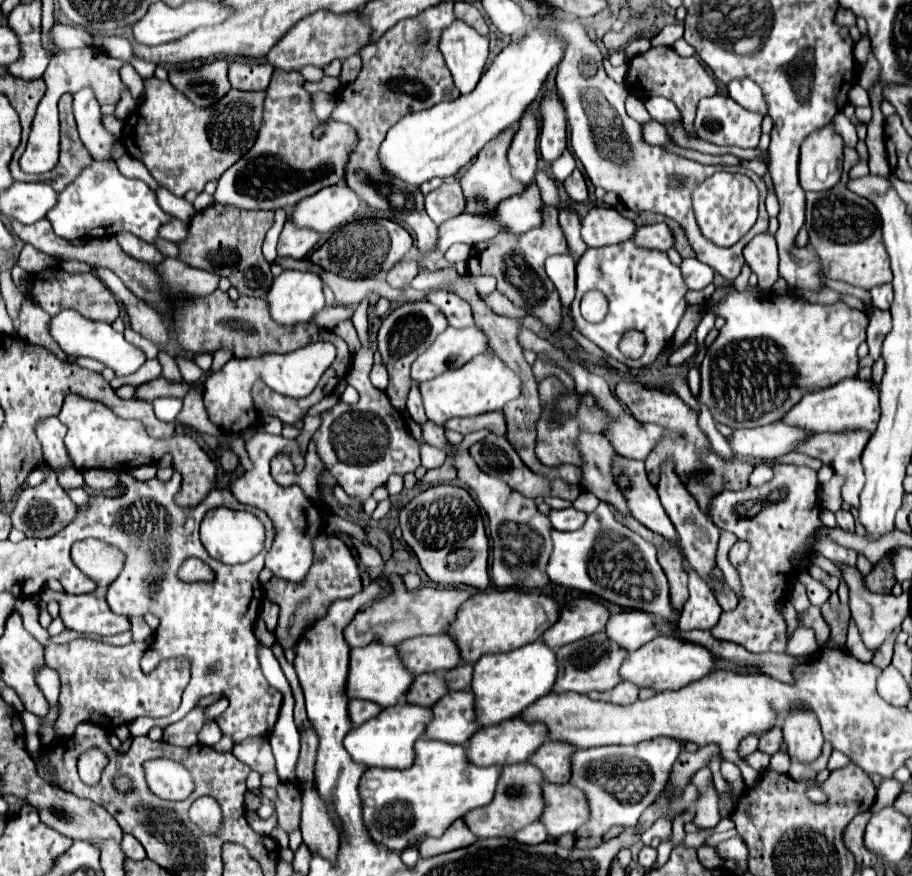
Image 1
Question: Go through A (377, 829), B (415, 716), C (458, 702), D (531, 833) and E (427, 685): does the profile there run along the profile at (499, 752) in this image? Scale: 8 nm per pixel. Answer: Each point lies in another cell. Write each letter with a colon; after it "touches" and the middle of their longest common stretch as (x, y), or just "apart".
A: touches (477, 764)
B: apart
C: touches (471, 735)
D: apart
E: apart

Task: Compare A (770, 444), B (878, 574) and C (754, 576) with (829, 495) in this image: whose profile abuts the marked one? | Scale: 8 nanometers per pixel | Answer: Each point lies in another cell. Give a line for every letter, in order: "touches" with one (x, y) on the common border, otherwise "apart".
A: apart
B: apart
C: touches (818, 497)

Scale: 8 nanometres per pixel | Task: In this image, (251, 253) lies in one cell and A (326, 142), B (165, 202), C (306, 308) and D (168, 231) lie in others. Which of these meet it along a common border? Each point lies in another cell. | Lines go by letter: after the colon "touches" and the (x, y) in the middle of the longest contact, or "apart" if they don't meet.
A: touches (242, 208)
B: touches (192, 217)
C: touches (269, 287)
D: touches (186, 234)

